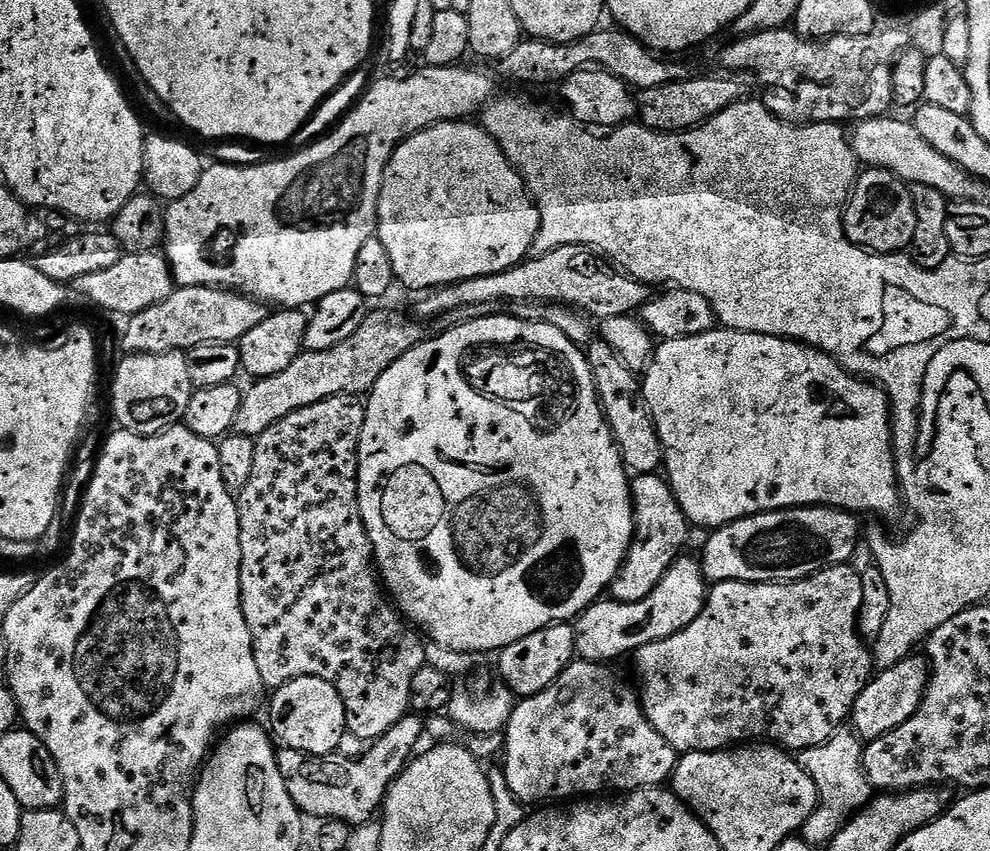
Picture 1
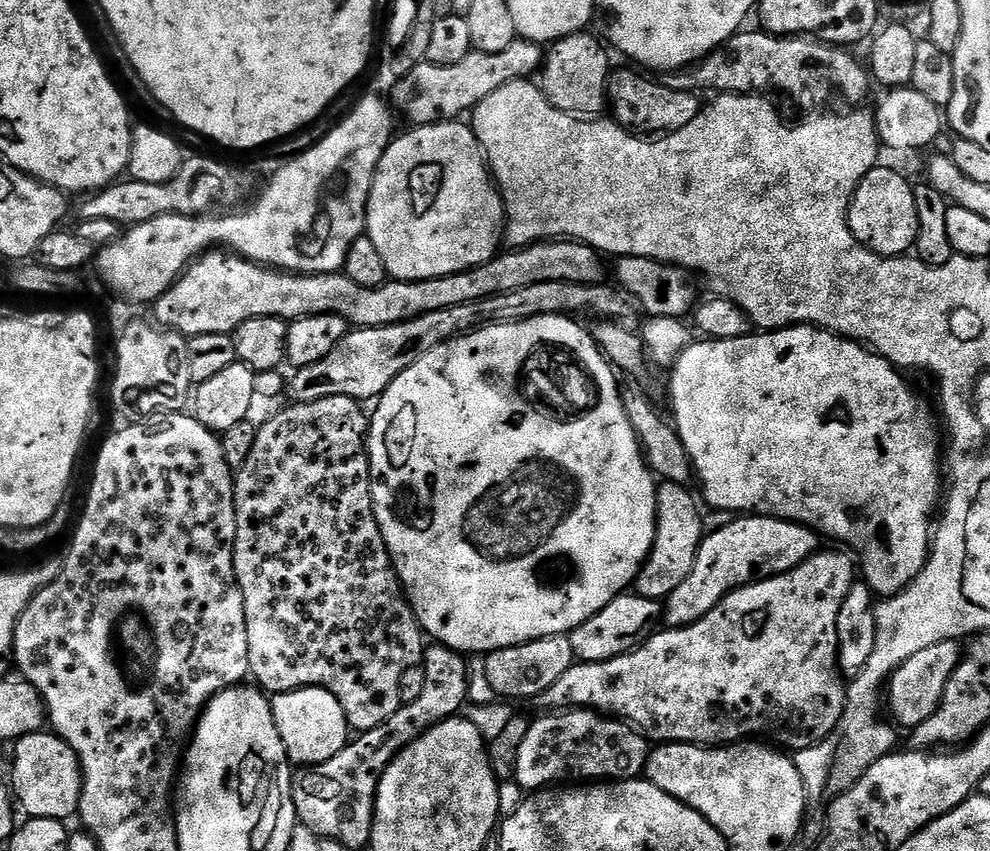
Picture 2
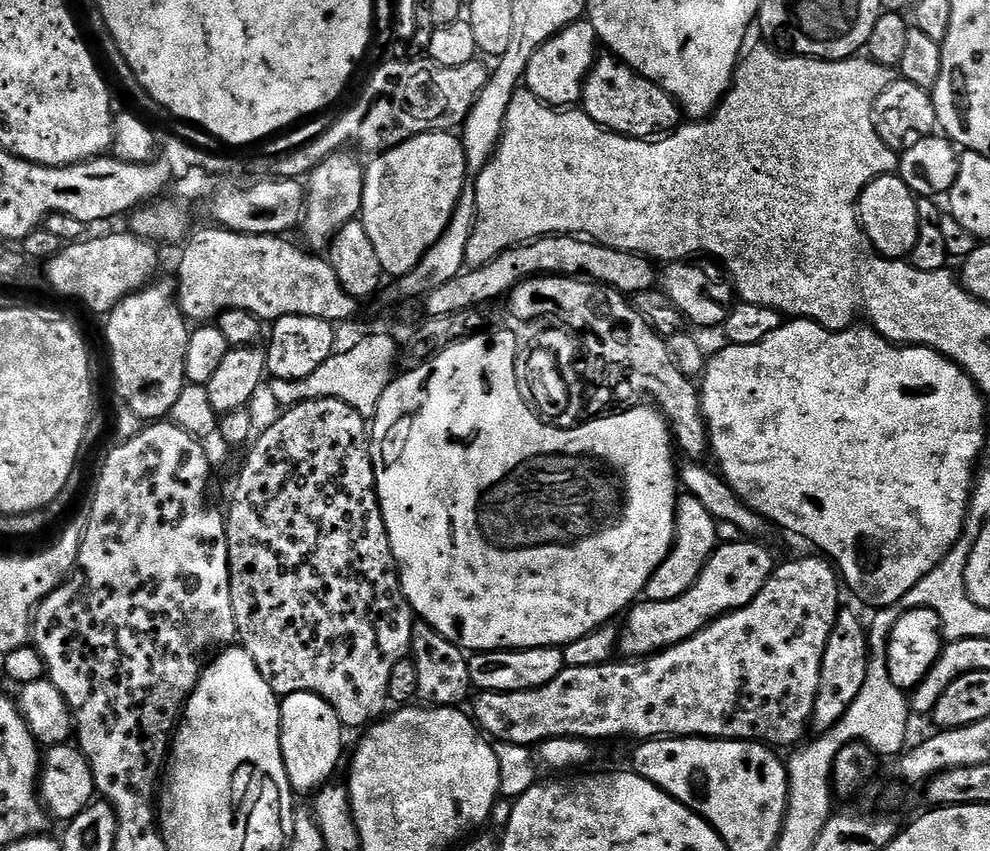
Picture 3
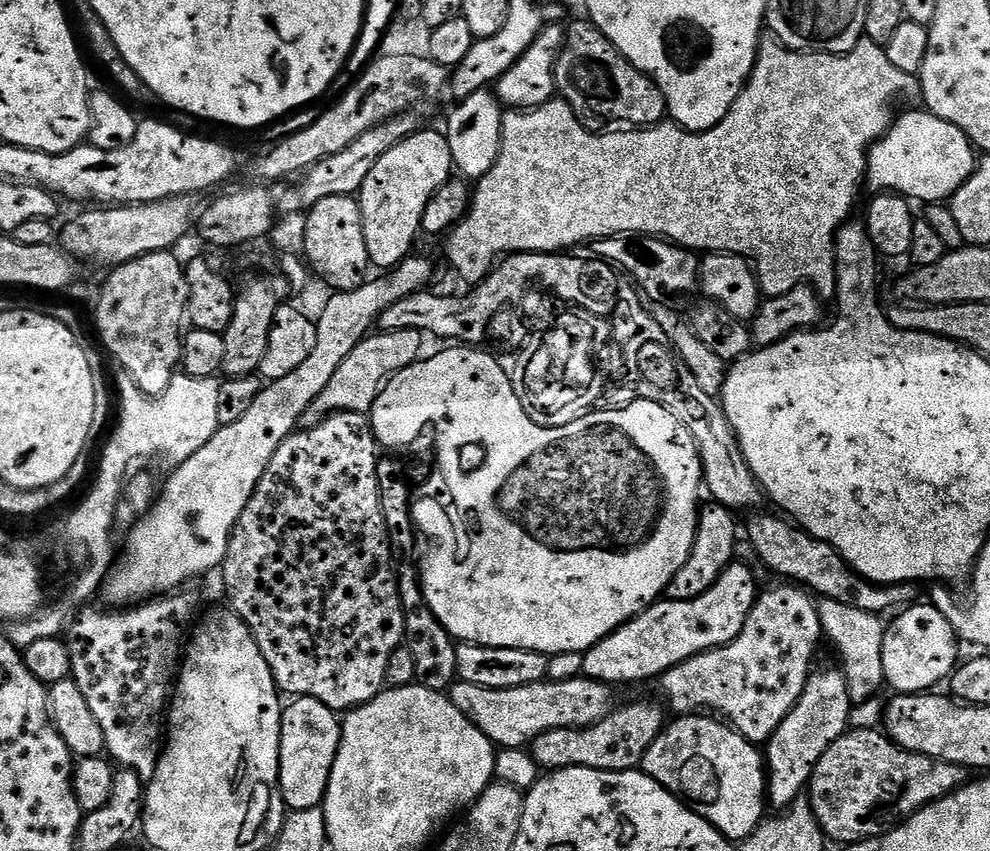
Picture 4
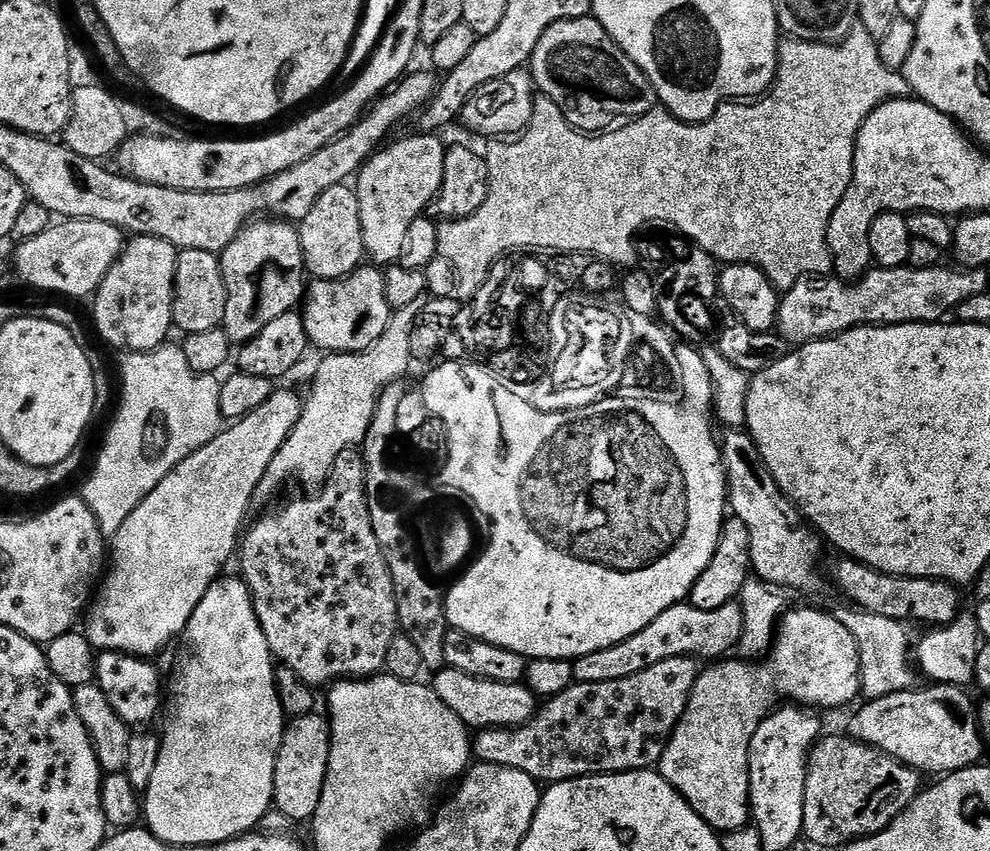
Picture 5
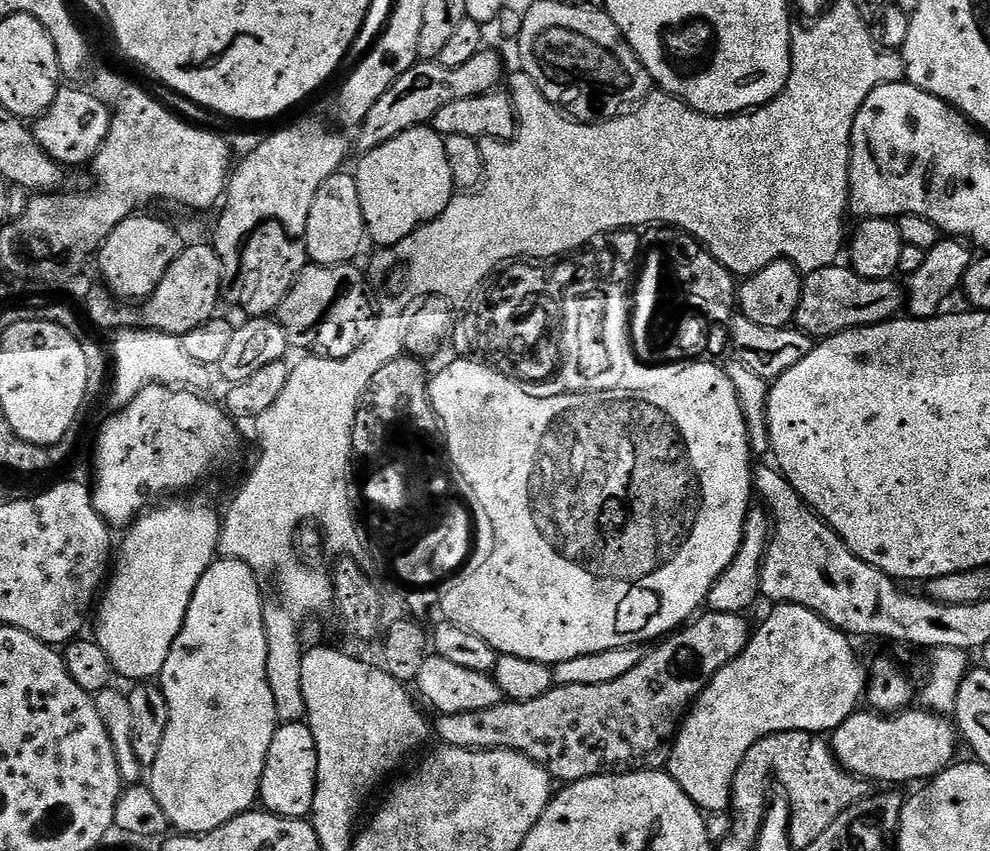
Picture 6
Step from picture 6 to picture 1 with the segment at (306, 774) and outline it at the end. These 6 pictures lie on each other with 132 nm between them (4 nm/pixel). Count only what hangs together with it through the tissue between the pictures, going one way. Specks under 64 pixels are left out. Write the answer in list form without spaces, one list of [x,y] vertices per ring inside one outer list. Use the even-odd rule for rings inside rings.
[[[317,676],[290,680],[275,689],[272,696],[270,732],[283,747],[302,750],[307,756],[331,756],[346,737],[346,710],[338,690]]]

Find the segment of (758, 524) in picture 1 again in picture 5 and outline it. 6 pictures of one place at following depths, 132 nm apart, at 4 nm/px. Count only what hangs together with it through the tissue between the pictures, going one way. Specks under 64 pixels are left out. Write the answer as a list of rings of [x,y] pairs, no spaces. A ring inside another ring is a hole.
[[[690,602],[675,604],[670,606],[670,610],[662,610],[662,614],[658,614],[658,618],[654,618],[654,622],[646,626],[646,630],[626,638],[626,642],[618,642],[606,650],[598,650],[594,654],[586,654],[573,660],[574,681],[578,684],[614,682],[618,678],[630,678],[630,674],[642,674],[642,670],[657,662],[666,662],[666,658],[727,657],[739,642],[742,622],[742,610],[736,602],[718,606],[718,610],[698,610]]]

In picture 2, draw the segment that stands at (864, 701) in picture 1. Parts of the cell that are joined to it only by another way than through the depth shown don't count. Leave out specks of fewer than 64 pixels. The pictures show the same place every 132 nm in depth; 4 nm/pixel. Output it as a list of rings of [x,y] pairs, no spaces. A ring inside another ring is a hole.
[[[958,640],[934,642],[934,646],[926,646],[926,650],[918,650],[918,654],[906,658],[906,662],[898,666],[898,670],[892,673],[886,684],[887,715],[889,712],[893,716],[891,719],[901,729],[904,727],[905,730],[911,730],[922,726],[922,722],[926,722],[926,718],[930,718],[930,714],[938,710],[946,682],[950,682],[961,659],[962,644]]]

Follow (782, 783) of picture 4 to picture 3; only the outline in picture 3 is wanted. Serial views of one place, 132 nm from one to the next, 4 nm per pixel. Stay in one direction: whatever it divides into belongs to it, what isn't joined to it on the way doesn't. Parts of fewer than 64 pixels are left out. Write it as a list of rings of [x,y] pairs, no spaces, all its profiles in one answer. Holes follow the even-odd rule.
[[[842,610],[836,616],[822,658],[820,689],[812,715],[812,724],[817,733],[823,734],[832,729],[842,718],[842,714],[846,714],[846,710],[850,710],[850,702],[854,702],[854,698],[858,698],[858,690],[862,690],[862,682],[866,682],[866,670],[870,659],[869,635],[870,632],[865,621],[863,624],[854,613]]]

